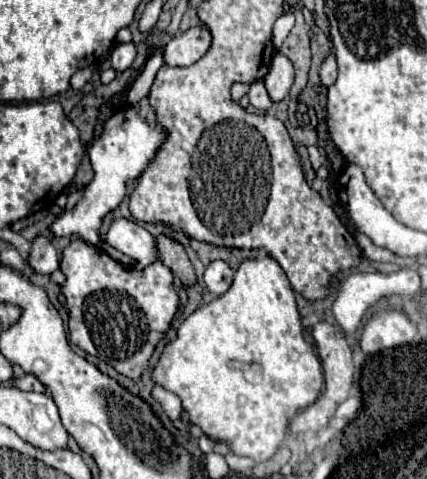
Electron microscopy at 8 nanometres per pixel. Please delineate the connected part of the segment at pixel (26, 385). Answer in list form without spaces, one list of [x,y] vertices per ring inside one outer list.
[[[27,374],[27,376],[23,376],[23,378],[19,378],[19,380],[15,380],[13,382],[13,386],[17,386],[17,388],[21,388],[21,390],[33,390],[33,392],[47,392],[47,388],[35,378],[35,376],[31,376],[31,374]]]

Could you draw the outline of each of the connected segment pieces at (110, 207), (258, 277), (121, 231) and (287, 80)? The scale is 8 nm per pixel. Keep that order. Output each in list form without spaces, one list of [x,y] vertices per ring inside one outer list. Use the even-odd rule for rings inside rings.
[[[125,108],[115,112],[103,128],[103,134],[89,146],[87,154],[93,166],[93,180],[83,188],[83,194],[73,210],[63,212],[53,224],[51,230],[55,236],[79,236],[89,244],[99,242],[99,226],[103,218],[113,212],[125,198],[125,188],[129,180],[137,180],[147,166],[153,162],[155,154],[165,144],[167,134],[161,124],[149,124],[143,120],[135,108]]]
[[[263,256],[263,258],[253,258],[253,260],[245,260],[239,270],[235,272],[235,280],[231,284],[231,288],[211,300],[209,304],[203,304],[199,306],[189,318],[183,320],[183,324],[179,326],[177,330],[177,336],[173,342],[165,344],[161,356],[159,356],[159,362],[157,366],[153,368],[153,374],[151,374],[151,380],[159,386],[163,386],[165,390],[171,390],[173,394],[177,394],[181,398],[181,404],[183,404],[183,410],[189,414],[189,422],[199,426],[209,438],[213,438],[215,442],[225,442],[229,444],[229,450],[231,454],[235,456],[247,456],[255,462],[267,462],[275,452],[277,448],[281,446],[281,442],[285,440],[285,436],[289,434],[289,422],[295,418],[295,414],[299,414],[301,410],[305,410],[307,406],[311,406],[319,394],[321,394],[321,388],[323,388],[323,370],[321,370],[321,362],[319,358],[313,354],[313,348],[305,342],[303,338],[303,324],[301,324],[301,316],[299,316],[299,310],[297,310],[297,302],[295,302],[295,294],[293,294],[293,288],[285,276],[285,272],[281,270],[281,266],[271,258],[271,256]]]
[[[123,218],[115,220],[109,226],[109,232],[104,241],[109,246],[121,250],[123,254],[127,254],[129,258],[133,258],[135,270],[143,270],[155,260],[159,260],[155,238],[137,222],[129,222]]]
[[[281,52],[273,58],[269,72],[263,78],[263,84],[267,88],[267,94],[271,102],[281,102],[293,84],[293,66],[289,58],[285,58]]]

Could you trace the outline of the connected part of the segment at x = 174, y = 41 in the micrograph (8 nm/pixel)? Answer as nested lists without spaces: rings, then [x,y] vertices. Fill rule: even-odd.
[[[205,26],[189,28],[183,34],[171,38],[163,48],[163,60],[167,66],[191,66],[209,50],[211,34]]]

